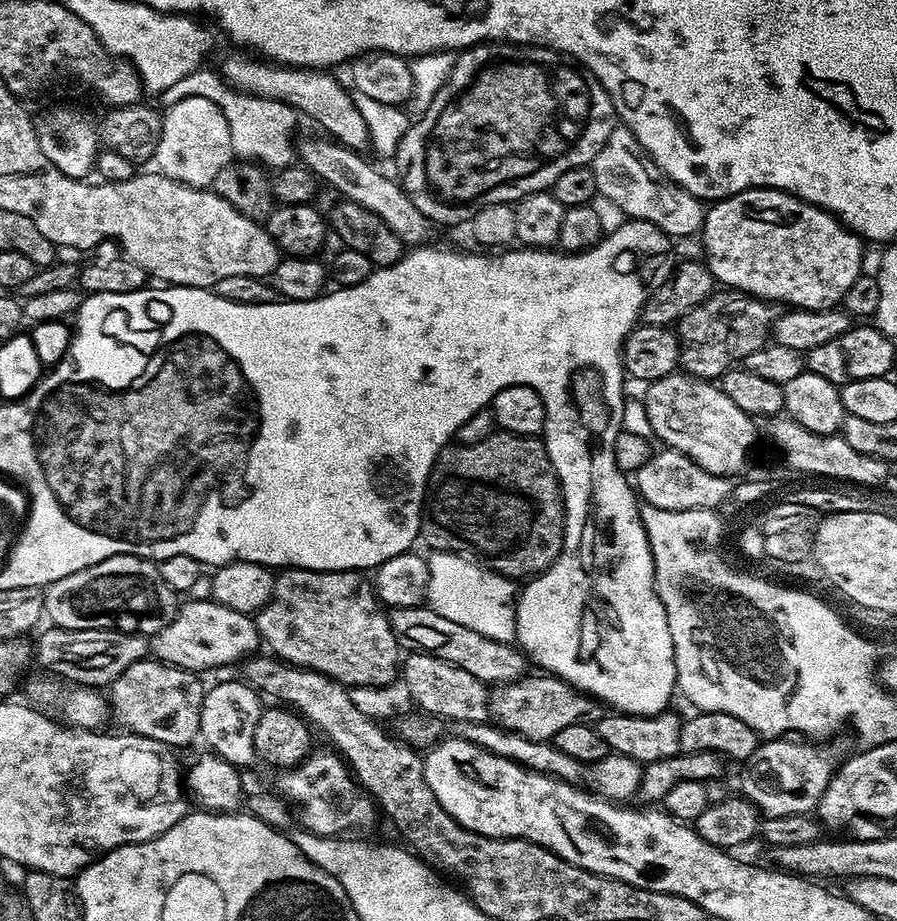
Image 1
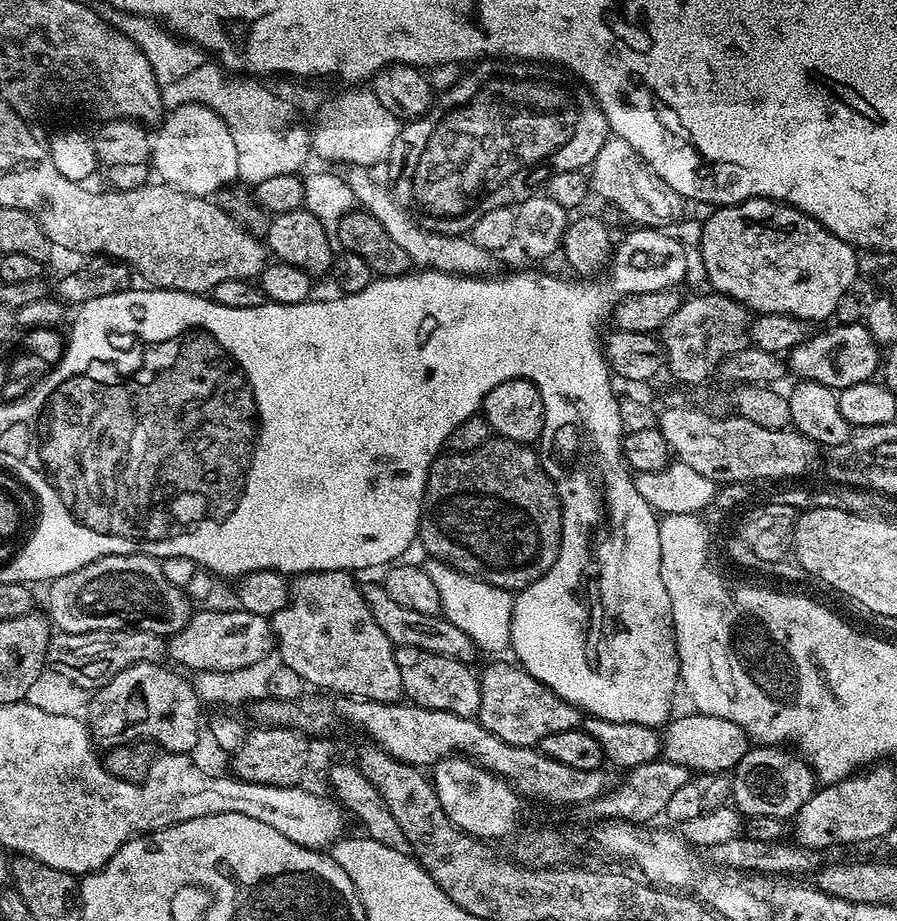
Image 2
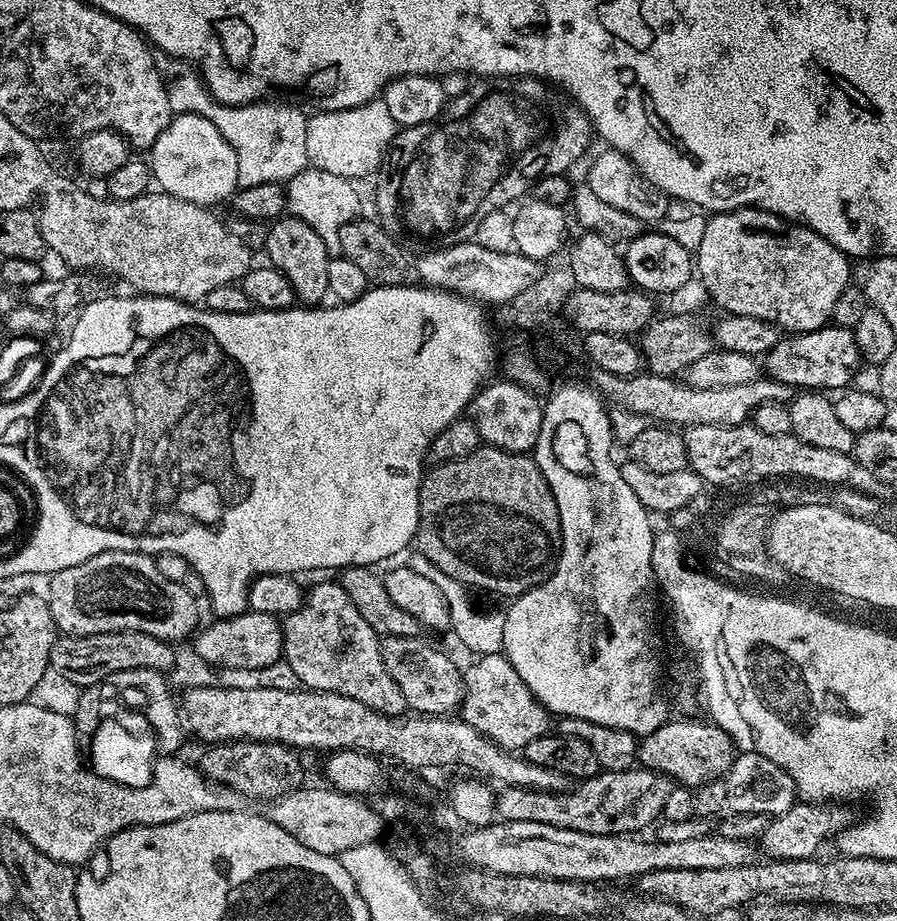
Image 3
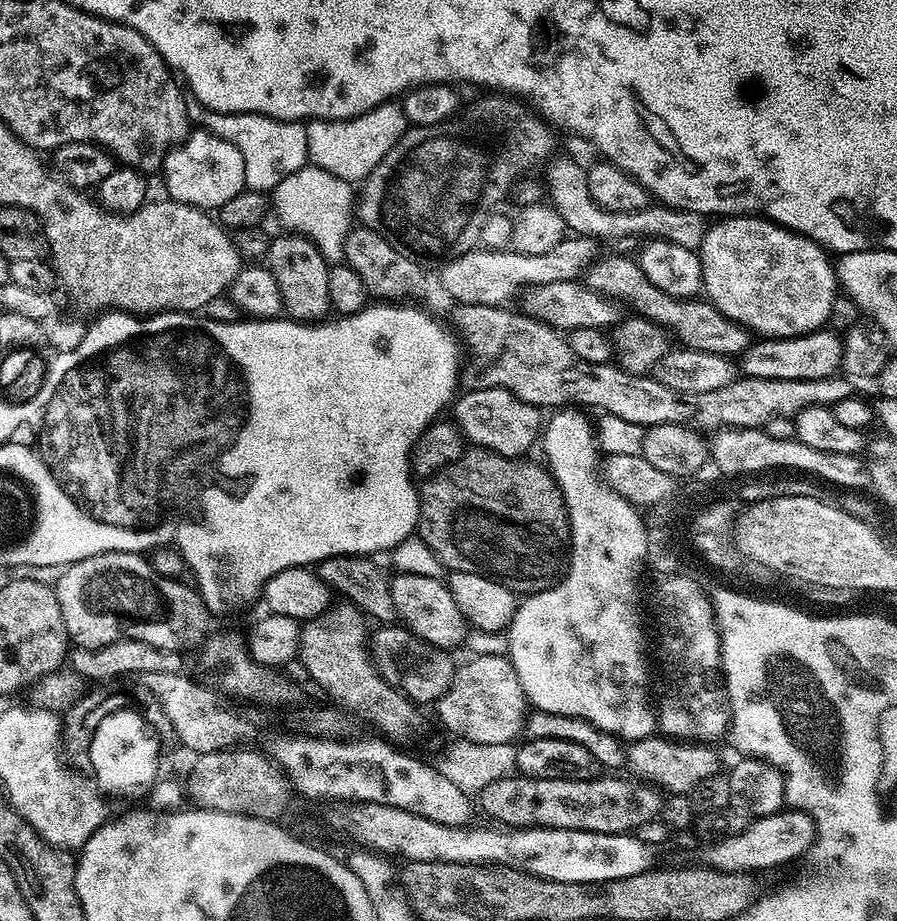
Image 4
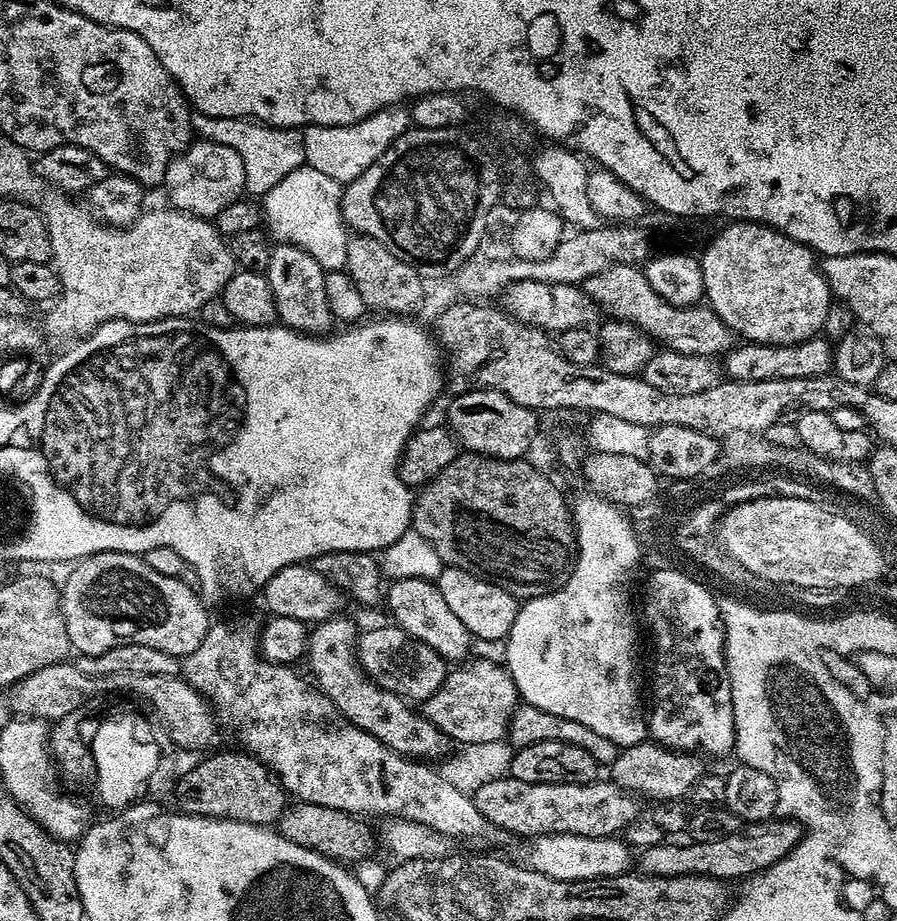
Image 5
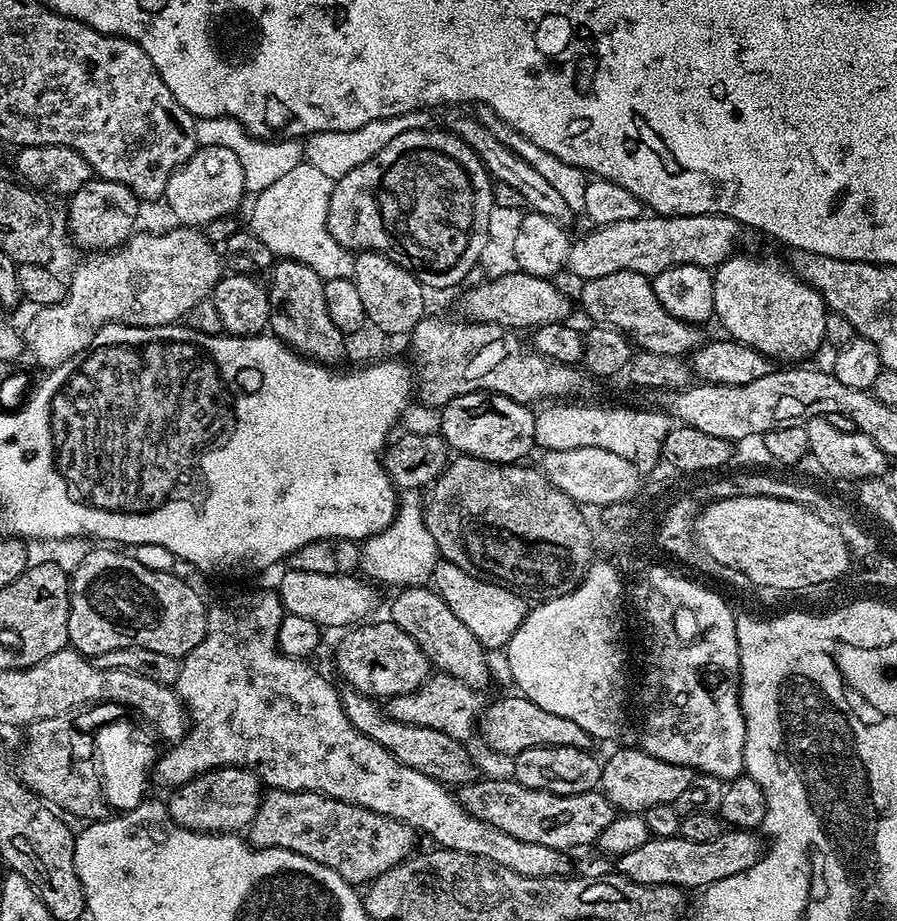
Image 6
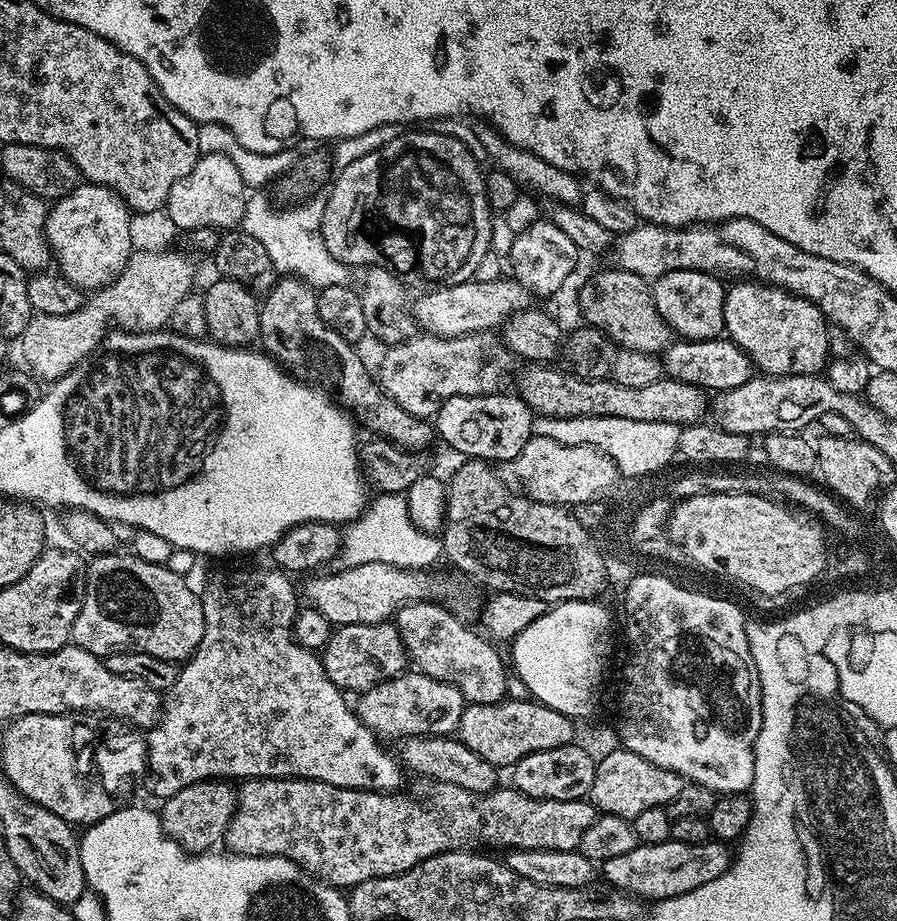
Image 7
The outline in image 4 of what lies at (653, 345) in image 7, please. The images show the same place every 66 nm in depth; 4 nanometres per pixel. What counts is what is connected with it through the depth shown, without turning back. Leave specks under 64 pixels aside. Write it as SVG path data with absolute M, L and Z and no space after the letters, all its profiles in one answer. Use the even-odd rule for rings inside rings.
M604 256L601 260L599 258L593 259L586 269L586 283L589 288L598 290L603 296L619 300L631 309L635 315L645 316L647 320L653 320L655 324L663 325L675 337L677 335L680 338L679 343L685 348L706 350L714 354L740 358L743 357L744 351L754 342L752 332L738 322L734 322L734 318L726 318L726 314L719 312L707 299L681 298L658 290L658 286L654 286L654 282L650 282L650 278L646 278L646 274L640 269L639 263L633 257L632 260L628 256Z

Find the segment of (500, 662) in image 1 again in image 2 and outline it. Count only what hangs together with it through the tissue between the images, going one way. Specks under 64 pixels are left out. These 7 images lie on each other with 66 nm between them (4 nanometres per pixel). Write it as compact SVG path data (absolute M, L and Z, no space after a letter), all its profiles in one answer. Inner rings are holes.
M380 582L368 585L365 583L362 591L366 606L370 606L370 614L374 614L374 622L378 622L378 626L382 626L386 638L390 638L390 642L396 648L426 650L430 654L460 660L466 665L471 665L472 659L478 656L475 642L468 634L458 630L458 626L454 626L454 622L447 620L444 615L418 614L418 610L410 610L408 607L400 605L399 602L394 602L394 598L390 598L390 594L386 594L384 585Z

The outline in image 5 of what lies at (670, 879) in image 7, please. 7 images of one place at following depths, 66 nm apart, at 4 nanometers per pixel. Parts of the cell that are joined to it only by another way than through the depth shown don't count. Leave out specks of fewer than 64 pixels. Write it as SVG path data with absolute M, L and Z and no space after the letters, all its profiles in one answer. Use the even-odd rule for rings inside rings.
M773 818L756 824L745 823L727 838L718 842L665 842L643 849L638 856L639 871L646 876L712 876L715 880L743 881L757 872L764 872L774 862L786 858L800 844L804 829L795 820Z

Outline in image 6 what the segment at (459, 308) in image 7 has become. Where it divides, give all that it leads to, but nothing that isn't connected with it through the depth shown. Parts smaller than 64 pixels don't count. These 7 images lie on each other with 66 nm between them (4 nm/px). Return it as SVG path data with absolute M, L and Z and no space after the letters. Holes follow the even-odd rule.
M519 270L501 276L493 275L484 283L468 288L460 300L460 308L467 319L478 324L497 324L513 330L531 330L543 324L567 321L572 304L560 288L555 288L547 276L535 276Z

